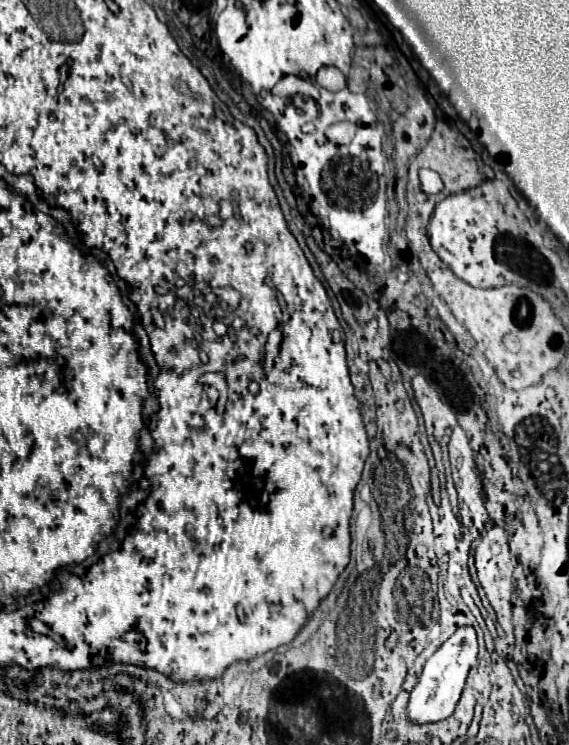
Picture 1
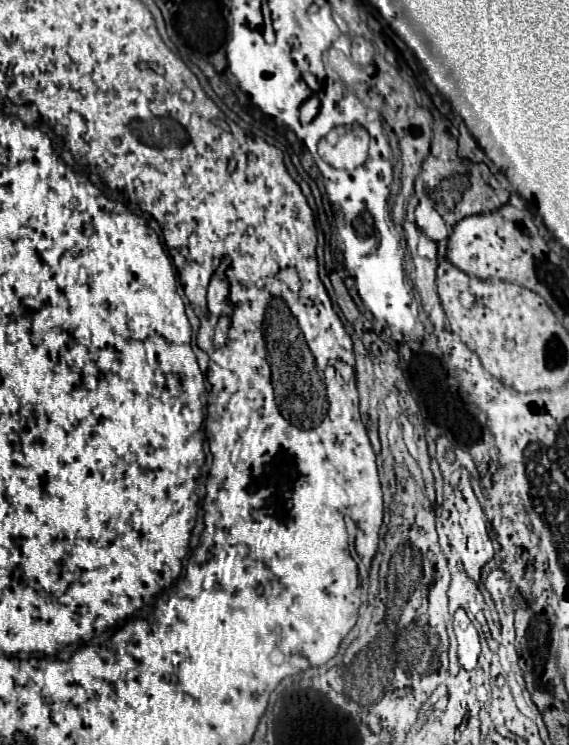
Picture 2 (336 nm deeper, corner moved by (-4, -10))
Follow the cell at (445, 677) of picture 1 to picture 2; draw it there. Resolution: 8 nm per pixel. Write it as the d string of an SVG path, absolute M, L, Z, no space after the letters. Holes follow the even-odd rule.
M464 609L454 611L454 633L458 639L458 659L464 669L474 669L478 655L480 655L480 641L478 631L474 629L472 621L468 619Z

